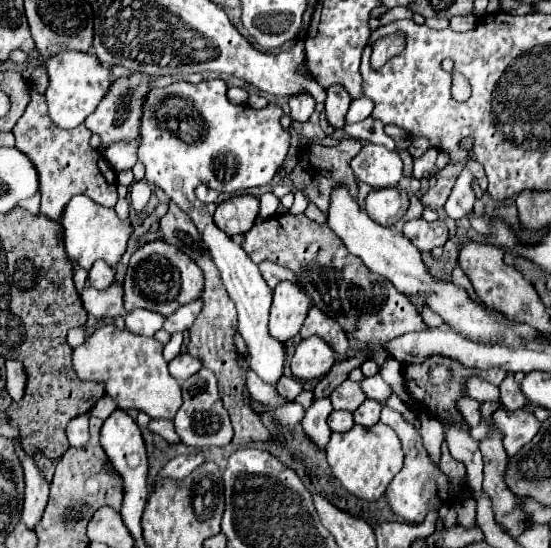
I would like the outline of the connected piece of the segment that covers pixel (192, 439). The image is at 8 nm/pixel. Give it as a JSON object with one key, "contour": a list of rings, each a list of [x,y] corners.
{"contour":[[[200,369],[190,379],[186,379],[182,383],[182,399],[184,399],[184,403],[174,417],[174,427],[184,445],[200,449],[200,447],[212,447],[212,445],[222,447],[232,441],[234,431],[230,425],[230,417],[228,417],[226,409],[222,407],[222,401],[218,395],[218,385],[216,385],[212,371]]]}

